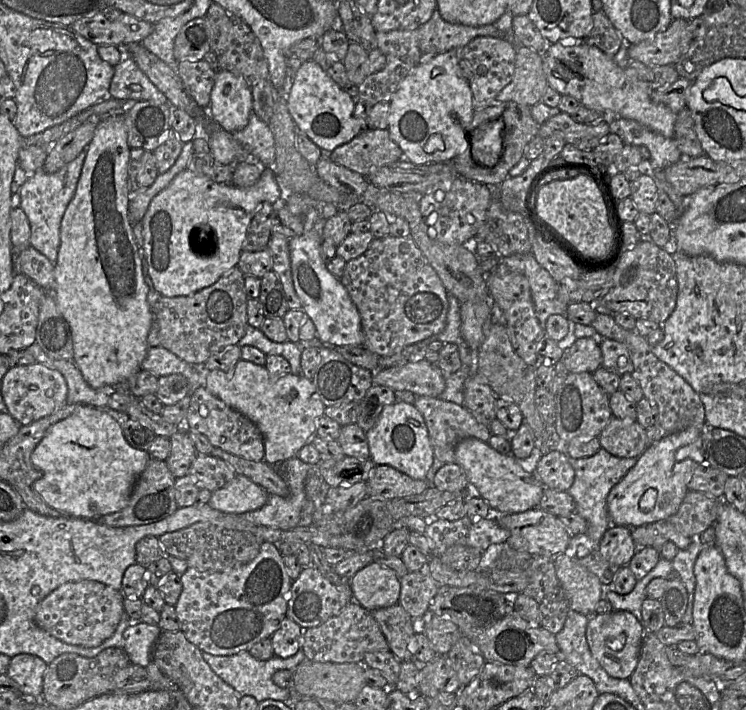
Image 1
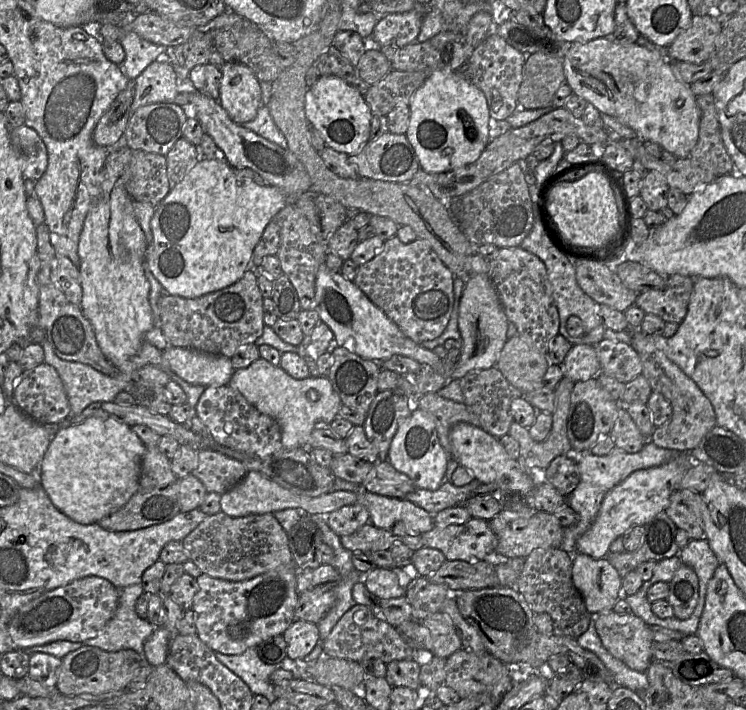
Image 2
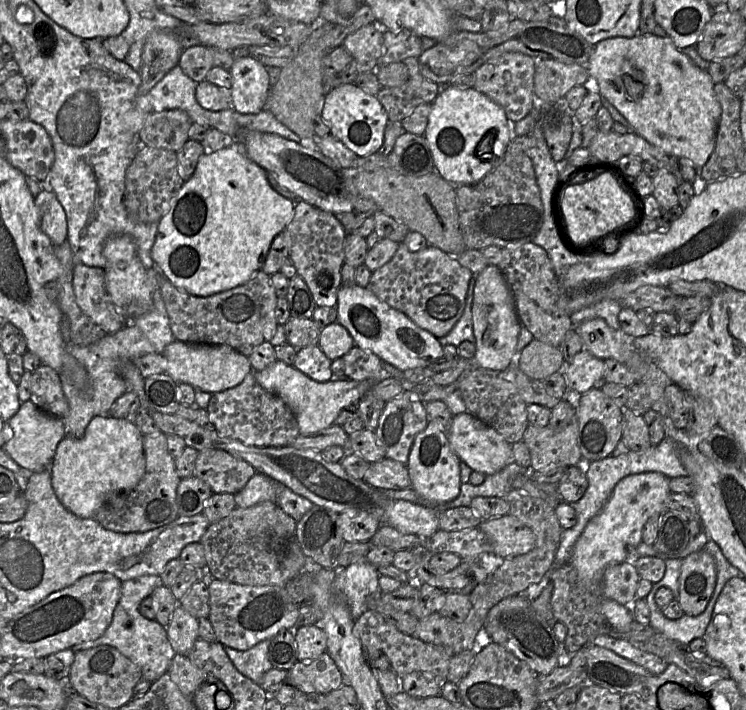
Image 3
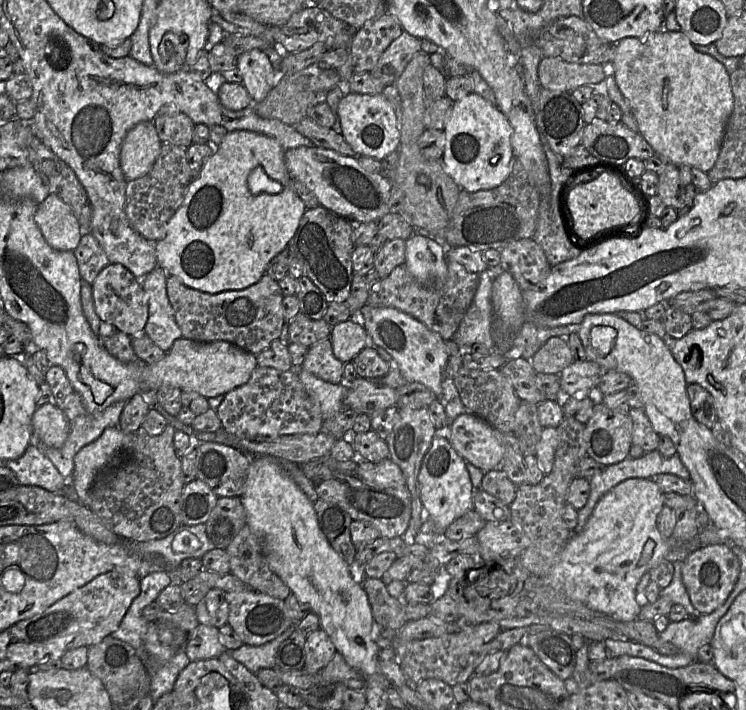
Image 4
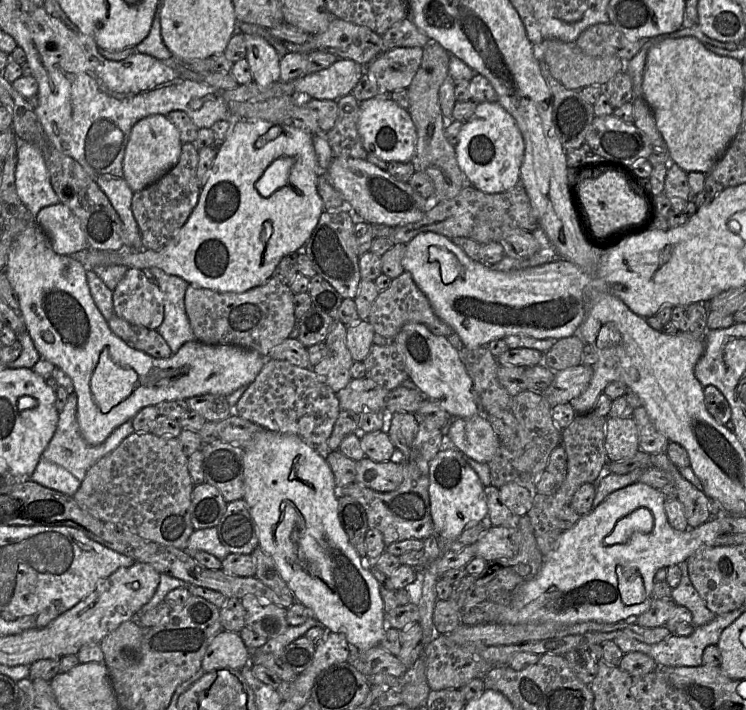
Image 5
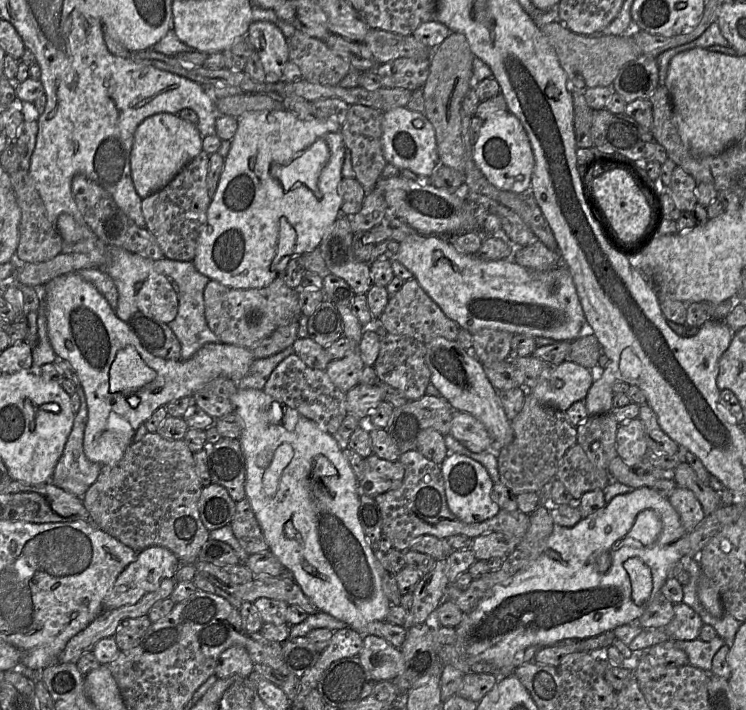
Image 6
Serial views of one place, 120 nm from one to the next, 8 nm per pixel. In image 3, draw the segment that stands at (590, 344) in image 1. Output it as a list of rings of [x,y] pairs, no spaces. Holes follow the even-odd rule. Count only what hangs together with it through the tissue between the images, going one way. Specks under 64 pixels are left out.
[[[582,350],[575,355],[570,364],[566,364],[563,373],[567,382],[568,391],[574,395],[581,395],[597,387],[604,380],[604,361],[591,353]]]

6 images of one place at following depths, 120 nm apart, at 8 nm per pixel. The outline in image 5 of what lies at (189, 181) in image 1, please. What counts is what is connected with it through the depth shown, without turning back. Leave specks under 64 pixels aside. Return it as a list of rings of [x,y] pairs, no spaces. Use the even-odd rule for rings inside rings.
[[[237,120],[220,142],[197,205],[167,245],[160,250],[99,250],[87,247],[70,256],[82,263],[85,270],[109,265],[139,269],[158,267],[168,274],[179,276],[188,284],[217,292],[241,293],[262,285],[273,276],[283,256],[306,244],[324,211],[317,190],[321,170],[313,145],[314,136],[289,123]]]

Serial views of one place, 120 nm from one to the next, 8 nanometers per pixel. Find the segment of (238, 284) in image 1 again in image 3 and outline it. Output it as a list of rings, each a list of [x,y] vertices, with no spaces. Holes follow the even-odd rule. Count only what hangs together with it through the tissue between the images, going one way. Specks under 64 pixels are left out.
[[[261,269],[244,284],[210,296],[189,294],[160,274],[160,292],[175,340],[228,345],[248,356],[257,346],[274,337],[278,326],[275,316],[278,297],[270,276]]]

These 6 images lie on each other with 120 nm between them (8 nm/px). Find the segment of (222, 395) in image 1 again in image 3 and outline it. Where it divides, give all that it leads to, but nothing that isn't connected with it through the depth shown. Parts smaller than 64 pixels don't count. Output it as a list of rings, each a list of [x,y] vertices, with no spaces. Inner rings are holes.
[[[277,359],[261,371],[253,371],[257,383],[269,393],[279,397],[292,411],[299,427],[300,435],[319,432],[333,425],[339,413],[350,405],[357,405],[359,400],[384,379],[391,378],[384,369],[376,379],[364,381],[330,380],[317,382],[300,372],[292,365]]]

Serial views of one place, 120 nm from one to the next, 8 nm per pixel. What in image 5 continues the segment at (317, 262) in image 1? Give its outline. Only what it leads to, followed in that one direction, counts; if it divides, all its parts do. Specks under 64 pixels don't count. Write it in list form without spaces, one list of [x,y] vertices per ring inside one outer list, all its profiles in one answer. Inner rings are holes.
[[[408,323],[390,342],[403,353],[409,380],[425,398],[437,402],[452,417],[469,418],[481,414],[472,379],[464,361],[447,337],[434,335],[423,324]]]

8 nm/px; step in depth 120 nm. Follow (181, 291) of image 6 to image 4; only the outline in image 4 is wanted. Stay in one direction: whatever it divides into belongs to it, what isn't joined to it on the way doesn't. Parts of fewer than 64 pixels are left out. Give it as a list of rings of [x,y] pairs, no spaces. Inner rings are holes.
[[[157,267],[142,278],[148,303],[148,318],[142,333],[164,352],[171,348],[176,339],[182,337],[167,296],[168,276],[164,269]]]

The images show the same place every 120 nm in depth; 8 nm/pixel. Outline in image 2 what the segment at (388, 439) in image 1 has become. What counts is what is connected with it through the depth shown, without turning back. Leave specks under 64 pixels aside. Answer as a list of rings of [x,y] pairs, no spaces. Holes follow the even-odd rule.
[[[417,407],[404,420],[395,433],[387,454],[388,461],[397,471],[407,475],[418,489],[437,490],[446,480],[450,455],[442,447],[435,422],[424,410]]]

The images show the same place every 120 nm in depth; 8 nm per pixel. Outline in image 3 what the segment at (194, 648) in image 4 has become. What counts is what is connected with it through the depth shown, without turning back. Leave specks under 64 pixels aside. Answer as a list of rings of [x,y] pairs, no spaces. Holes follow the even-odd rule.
[[[180,604],[175,608],[171,621],[166,627],[169,641],[176,652],[186,656],[198,637],[199,621],[191,616]]]

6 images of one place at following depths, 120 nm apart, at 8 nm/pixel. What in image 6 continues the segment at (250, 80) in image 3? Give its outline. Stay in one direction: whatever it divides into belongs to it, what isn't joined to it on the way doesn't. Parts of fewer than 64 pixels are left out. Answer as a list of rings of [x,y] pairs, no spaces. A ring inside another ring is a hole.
[[[268,21],[252,22],[246,39],[258,53],[267,79],[282,79],[289,61],[289,44],[278,25]]]

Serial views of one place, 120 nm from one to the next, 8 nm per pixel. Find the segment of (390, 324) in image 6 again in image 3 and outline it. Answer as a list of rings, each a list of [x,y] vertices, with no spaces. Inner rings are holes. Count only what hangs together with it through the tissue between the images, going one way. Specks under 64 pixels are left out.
[[[402,242],[392,259],[372,272],[367,288],[381,301],[404,313],[417,326],[439,339],[446,336],[461,318],[473,275],[468,268],[459,263],[457,257],[452,257],[435,246],[428,245],[422,250],[411,252]]]

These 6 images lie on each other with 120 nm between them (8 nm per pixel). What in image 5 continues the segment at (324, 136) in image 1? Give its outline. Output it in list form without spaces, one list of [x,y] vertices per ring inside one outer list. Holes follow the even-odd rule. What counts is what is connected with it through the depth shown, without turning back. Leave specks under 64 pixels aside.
[[[377,96],[360,102],[358,133],[369,154],[389,162],[411,162],[415,155],[417,133],[407,110],[388,96]]]

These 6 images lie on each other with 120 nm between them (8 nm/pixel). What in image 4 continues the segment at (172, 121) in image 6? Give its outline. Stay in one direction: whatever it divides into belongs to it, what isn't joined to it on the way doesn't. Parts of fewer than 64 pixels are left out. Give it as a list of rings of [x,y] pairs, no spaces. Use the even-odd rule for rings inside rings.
[[[152,121],[133,126],[126,134],[120,151],[120,166],[127,181],[149,172],[160,154],[162,142]]]

